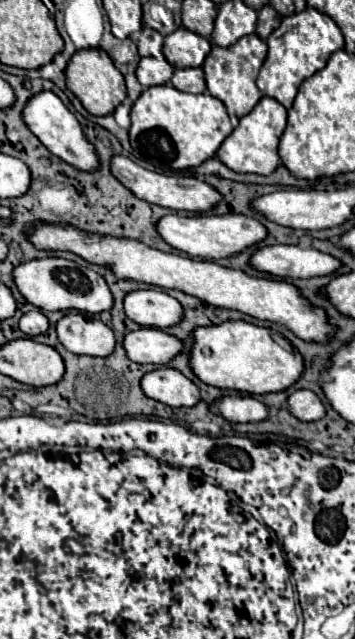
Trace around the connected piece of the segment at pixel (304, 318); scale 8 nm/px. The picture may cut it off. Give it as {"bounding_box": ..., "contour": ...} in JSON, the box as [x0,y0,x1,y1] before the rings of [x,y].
{"bounding_box":[30,224,334,342],"contour":[[[38,224],[38,228],[30,232],[30,240],[34,240],[34,246],[42,250],[68,250],[92,264],[110,266],[118,278],[130,278],[160,288],[176,288],[190,296],[198,296],[208,304],[238,310],[258,320],[270,320],[282,324],[306,342],[326,342],[326,338],[334,332],[334,328],[328,324],[324,310],[310,306],[308,300],[302,298],[298,288],[294,288],[288,282],[254,278],[244,274],[242,270],[224,268],[214,262],[166,254],[156,248],[146,248],[136,240],[118,240],[118,238],[96,236],[96,234],[90,236],[74,226],[64,226],[64,224]]]}

